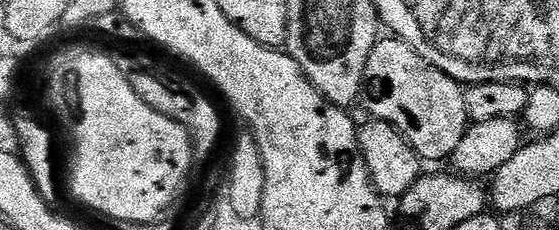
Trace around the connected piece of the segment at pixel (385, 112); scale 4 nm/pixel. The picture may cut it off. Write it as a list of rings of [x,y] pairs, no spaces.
[[[396,36],[382,37],[367,56],[365,69],[365,85],[363,87],[363,106],[368,110],[370,119],[391,124],[409,141],[411,148],[424,160],[441,162],[452,159],[455,148],[459,148],[459,140],[463,140],[465,131],[469,129],[469,113],[465,99],[465,86],[447,76],[439,68],[435,68],[415,48],[401,41]]]

